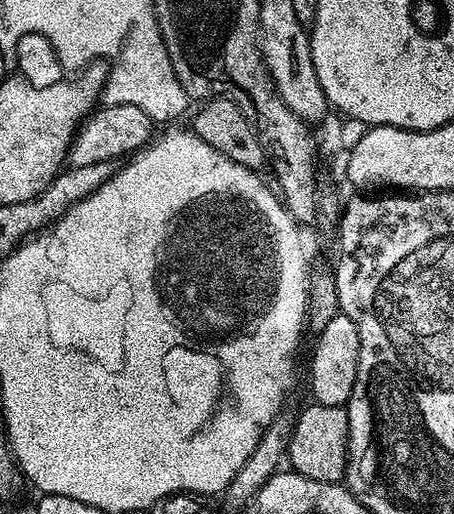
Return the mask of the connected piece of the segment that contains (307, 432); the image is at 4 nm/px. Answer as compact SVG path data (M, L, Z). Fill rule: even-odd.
M314 402L308 404L308 408L295 417L295 429L287 446L290 467L300 472L306 480L314 480L316 484L339 484L347 470L347 409Z

